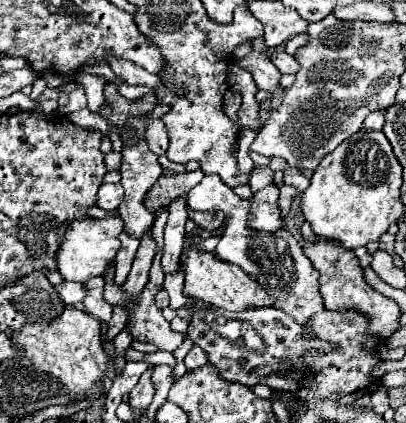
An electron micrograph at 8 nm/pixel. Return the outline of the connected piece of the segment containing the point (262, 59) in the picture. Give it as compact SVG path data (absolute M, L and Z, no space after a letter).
M263 37L251 39L251 53L237 59L239 67L243 67L245 71L251 73L251 77L257 83L257 89L265 89L271 91L271 107L277 107L281 101L281 91L283 87L279 85L279 77L281 73L275 69L275 65L267 59L267 47Z

